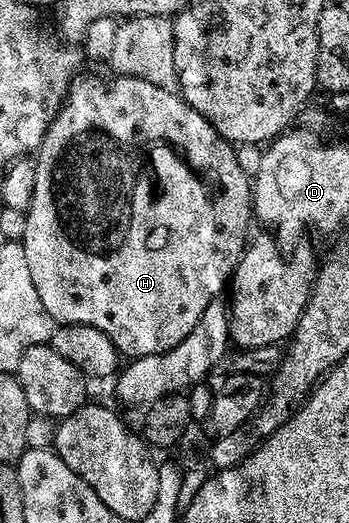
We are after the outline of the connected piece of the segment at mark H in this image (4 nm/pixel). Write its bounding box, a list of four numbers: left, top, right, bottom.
[22,74,254,359]

